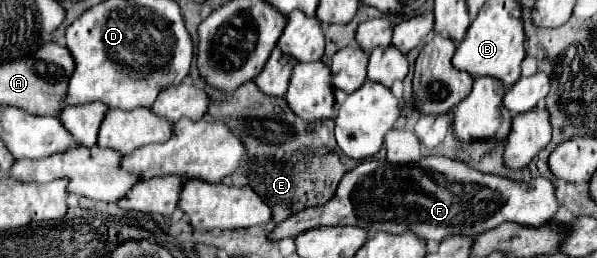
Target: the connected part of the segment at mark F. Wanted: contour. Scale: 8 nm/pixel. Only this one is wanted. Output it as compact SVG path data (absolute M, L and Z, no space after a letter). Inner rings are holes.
M426 156L426 166L392 166L386 160L364 160L340 180L332 200L324 206L306 208L270 232L270 238L294 238L320 226L358 226L372 232L404 234L414 232L422 240L442 242L446 236L478 236L502 222L542 226L556 216L558 200L546 178L532 178L528 184L482 174L462 162L444 156Z

